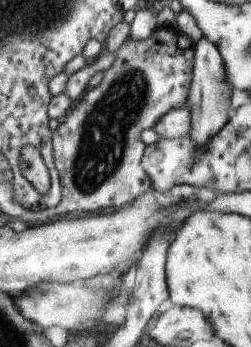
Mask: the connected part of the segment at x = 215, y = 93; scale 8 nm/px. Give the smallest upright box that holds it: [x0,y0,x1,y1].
[187,35,233,145]

